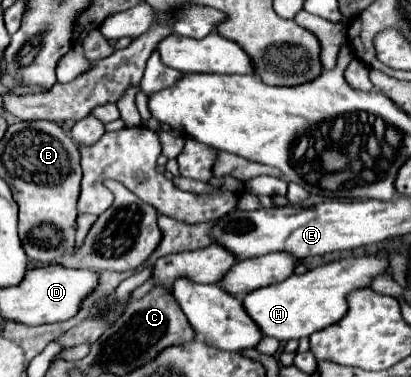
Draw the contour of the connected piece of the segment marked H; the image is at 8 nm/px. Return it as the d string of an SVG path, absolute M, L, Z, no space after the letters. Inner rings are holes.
M347 256L337 262L321 264L305 274L293 274L283 282L257 288L243 298L243 308L247 308L247 314L259 326L263 336L277 340L299 340L341 320L347 312L347 294L355 288L371 284L371 278L377 276L373 270L381 268L379 262L369 262L369 256Z

